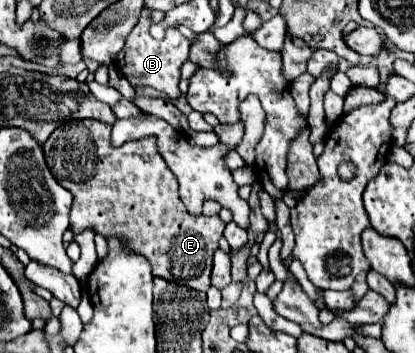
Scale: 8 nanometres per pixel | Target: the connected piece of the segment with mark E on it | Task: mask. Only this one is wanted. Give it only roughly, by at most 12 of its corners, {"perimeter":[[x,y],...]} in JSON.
{"perimeter":[[67,121],[43,143],[73,233],[207,291],[225,223],[183,207],[155,137]]}

